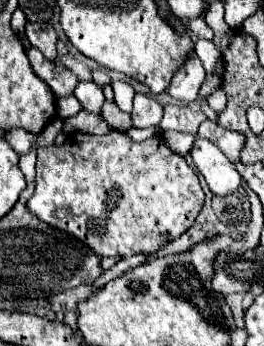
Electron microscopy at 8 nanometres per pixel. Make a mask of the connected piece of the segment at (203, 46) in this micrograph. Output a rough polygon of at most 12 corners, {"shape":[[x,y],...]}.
{"shape":[[198,39],[196,55],[204,69],[214,73],[220,51],[212,41]]}

